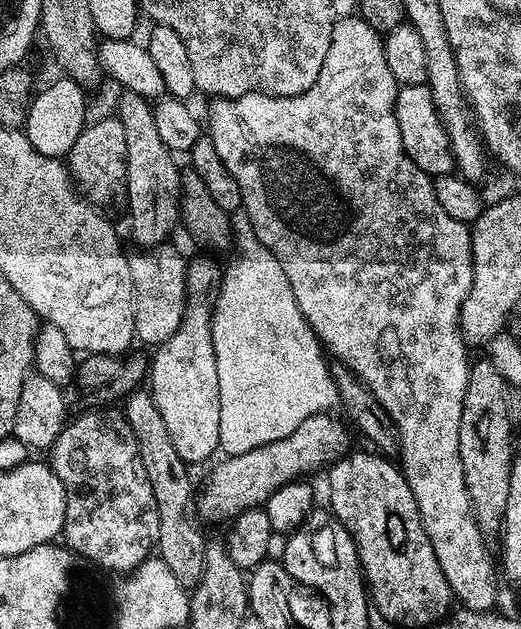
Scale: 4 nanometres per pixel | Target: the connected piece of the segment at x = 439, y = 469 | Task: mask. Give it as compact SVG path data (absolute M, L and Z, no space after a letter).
M361 17L340 20L332 29L332 41L328 45L328 57L324 57L320 77L316 77L316 81L307 91L299 95L248 93L235 99L215 98L210 107L208 138L212 145L216 145L216 153L220 153L220 161L224 161L228 173L236 177L236 185L240 185L242 194L242 207L252 225L254 237L276 257L278 269L292 285L292 297L296 297L296 305L306 318L306 324L314 330L314 335L319 343L324 345L325 350L331 356L334 354L333 358L343 363L353 375L357 375L392 417L398 430L400 460L402 459L400 470L412 489L412 497L416 497L424 533L428 533L428 541L432 541L432 553L436 553L436 561L440 561L440 569L444 569L451 596L457 602L459 599L462 602L459 604L465 610L490 613L495 610L494 602L498 599L500 575L496 570L495 560L494 563L490 560L490 551L486 548L487 536L480 533L474 520L468 485L464 485L464 465L460 461L460 413L464 409L464 393L468 389L472 363L469 358L466 360L468 344L462 338L458 318L464 305L464 297L468 297L468 289L472 287L474 262L470 227L448 217L448 213L440 209L440 201L436 201L434 179L425 175L411 161L404 149L404 141L400 141L400 125L396 125L394 116L394 102L400 84L396 77L392 77L392 69L388 69L388 63L384 61L382 40L383 36L372 30Z

